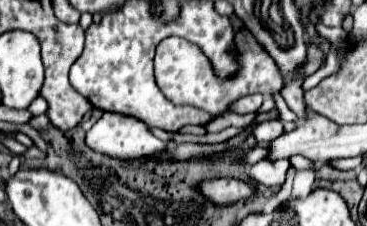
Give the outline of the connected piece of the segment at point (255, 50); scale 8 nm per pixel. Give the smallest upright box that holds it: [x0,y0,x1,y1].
[154,29,284,115]

